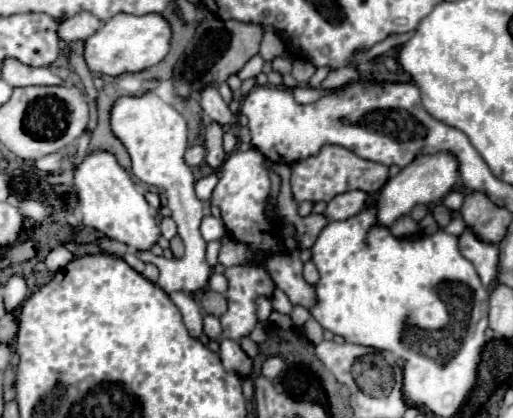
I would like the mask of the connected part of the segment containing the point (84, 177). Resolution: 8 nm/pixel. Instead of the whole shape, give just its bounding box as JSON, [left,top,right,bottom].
[74,150,160,250]

